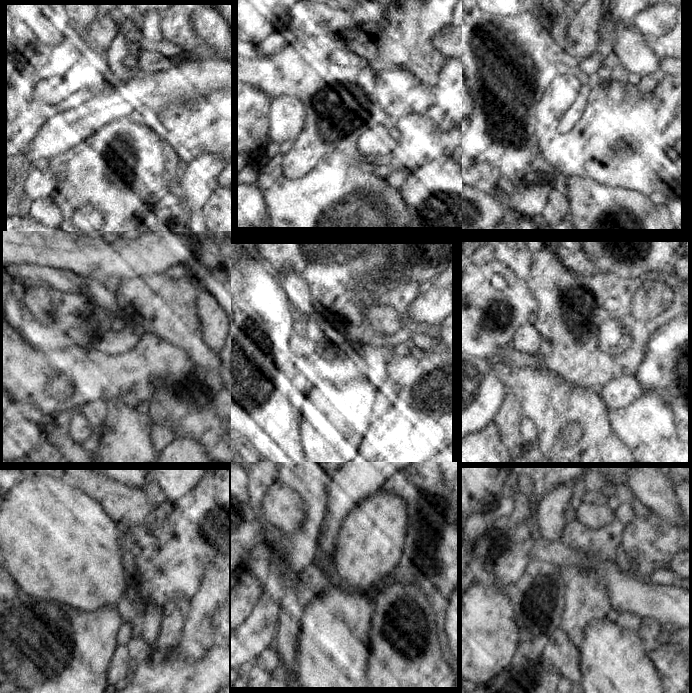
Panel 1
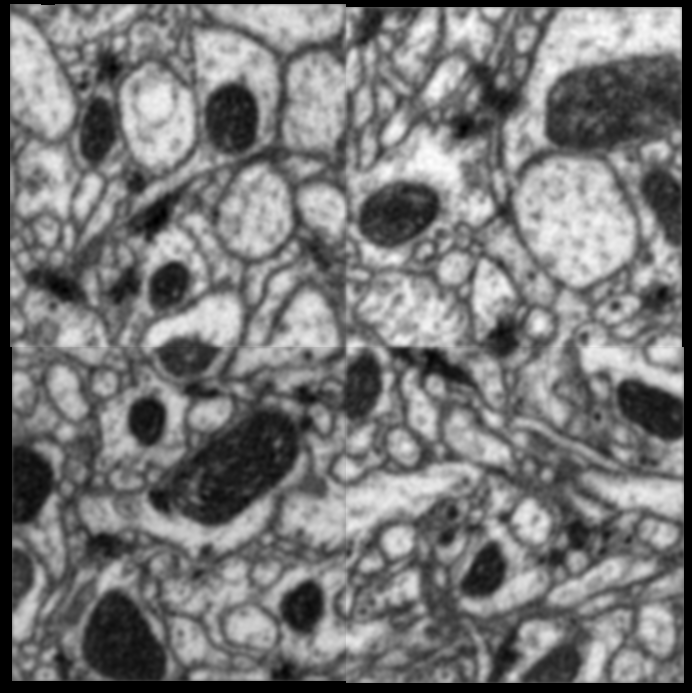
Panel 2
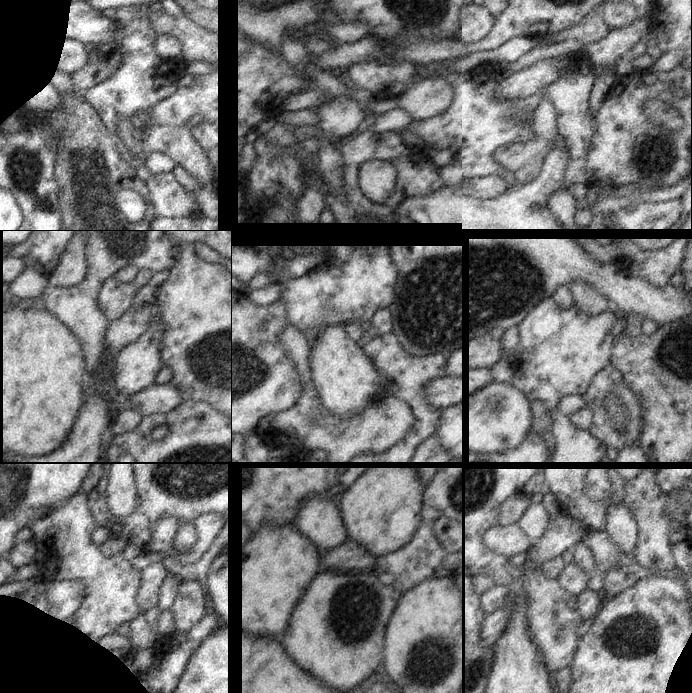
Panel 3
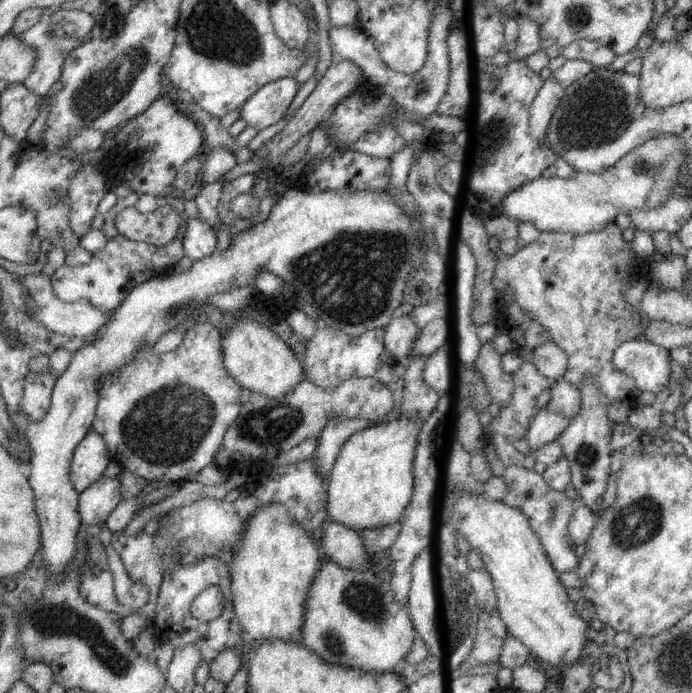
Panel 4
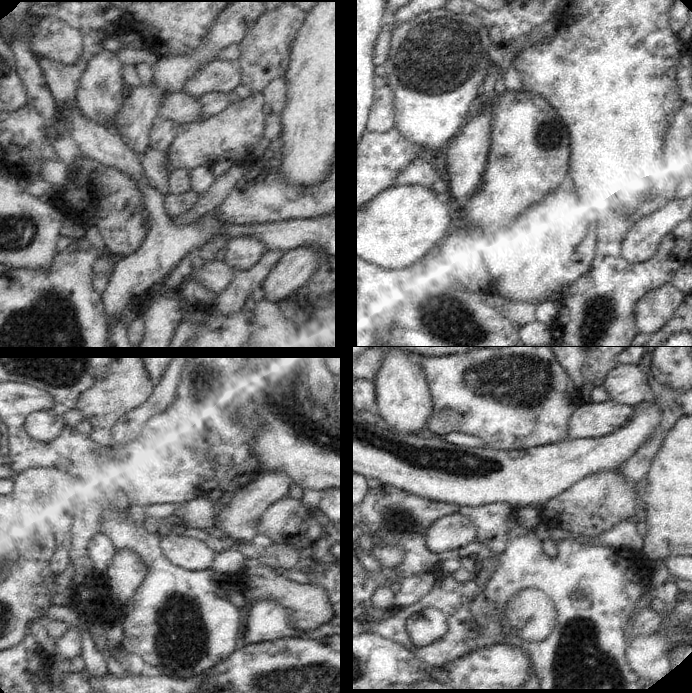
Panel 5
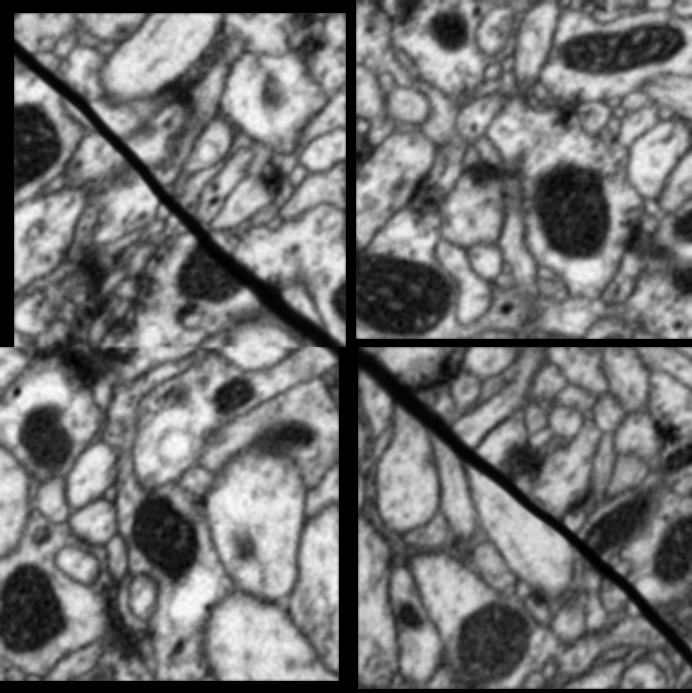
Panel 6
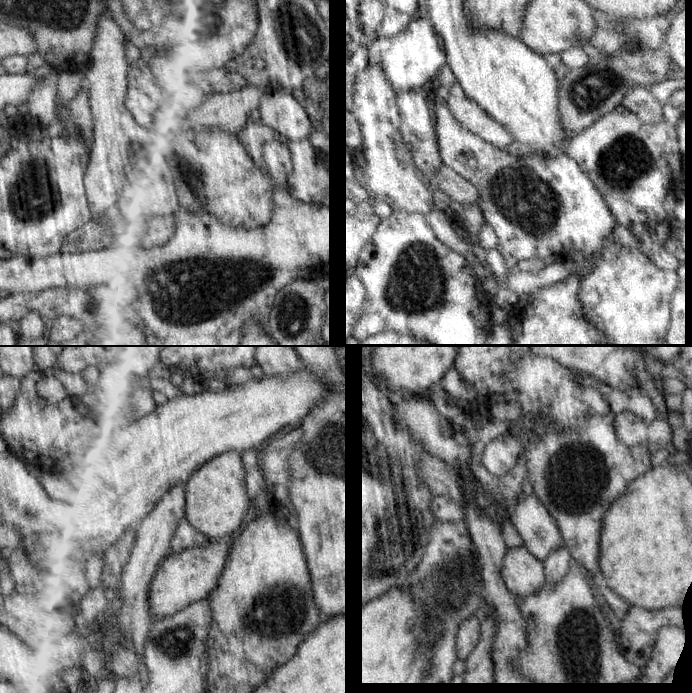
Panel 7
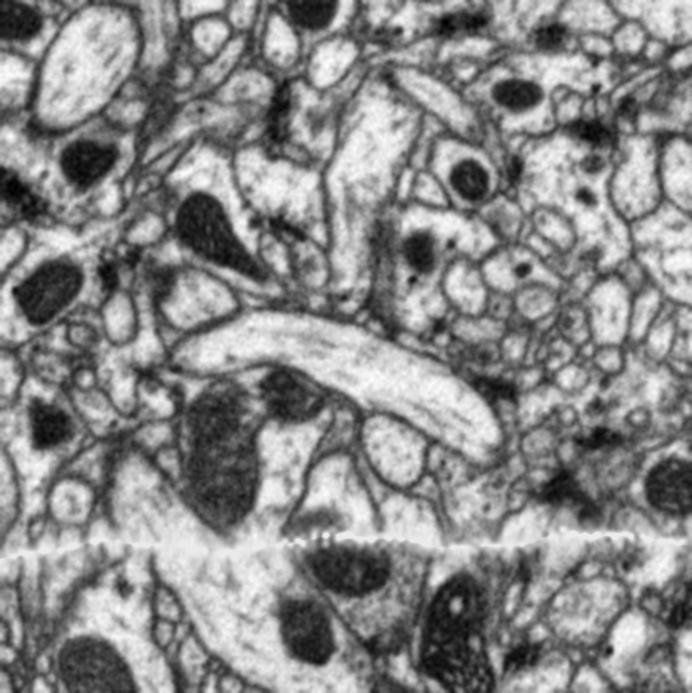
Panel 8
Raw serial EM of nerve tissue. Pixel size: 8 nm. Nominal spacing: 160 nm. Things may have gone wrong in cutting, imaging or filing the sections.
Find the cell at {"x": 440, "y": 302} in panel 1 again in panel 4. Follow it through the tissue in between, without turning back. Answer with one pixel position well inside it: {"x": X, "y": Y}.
{"x": 399, "y": 336}

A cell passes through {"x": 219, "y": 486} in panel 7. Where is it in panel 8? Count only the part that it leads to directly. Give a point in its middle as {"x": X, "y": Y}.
{"x": 397, "y": 453}

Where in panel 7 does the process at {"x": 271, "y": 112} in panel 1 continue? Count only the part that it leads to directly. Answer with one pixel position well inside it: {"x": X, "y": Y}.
{"x": 279, "y": 110}

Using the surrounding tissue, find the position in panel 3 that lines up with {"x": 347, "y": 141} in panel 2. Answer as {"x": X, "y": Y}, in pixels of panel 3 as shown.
{"x": 222, "y": 550}

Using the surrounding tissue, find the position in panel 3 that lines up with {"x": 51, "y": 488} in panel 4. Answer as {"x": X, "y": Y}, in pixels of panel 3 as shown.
{"x": 93, "y": 380}

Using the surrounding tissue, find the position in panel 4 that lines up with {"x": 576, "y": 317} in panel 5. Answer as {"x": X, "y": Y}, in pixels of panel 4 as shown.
{"x": 182, "y": 519}

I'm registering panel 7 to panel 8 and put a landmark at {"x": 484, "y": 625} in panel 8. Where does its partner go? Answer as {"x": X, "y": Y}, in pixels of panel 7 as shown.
{"x": 137, "y": 664}

